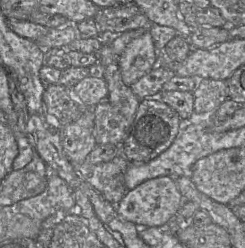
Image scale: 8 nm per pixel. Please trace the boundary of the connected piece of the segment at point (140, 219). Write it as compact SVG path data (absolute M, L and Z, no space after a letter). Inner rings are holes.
M161 176L128 190L116 210L139 228L160 227L176 218L183 202L175 180Z

